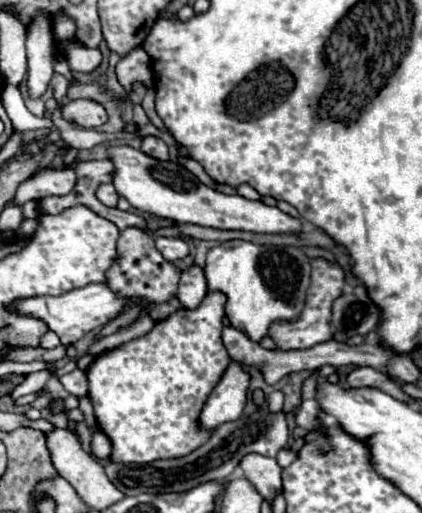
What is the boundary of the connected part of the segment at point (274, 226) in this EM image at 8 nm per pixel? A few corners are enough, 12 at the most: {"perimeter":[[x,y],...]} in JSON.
{"perimeter":[[110,146],[132,208],[180,224],[300,234],[302,220]]}

